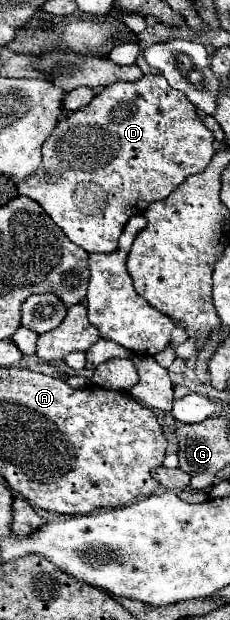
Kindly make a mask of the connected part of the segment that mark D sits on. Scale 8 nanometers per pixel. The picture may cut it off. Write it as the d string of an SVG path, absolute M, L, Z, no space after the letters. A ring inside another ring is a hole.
M144 75L132 83L112 83L84 109L68 115L42 147L42 165L34 175L18 183L18 193L34 199L64 231L64 235L88 253L112 253L130 217L142 215L150 203L166 199L186 177L202 173L214 155L212 131L198 117L186 95L172 89L162 75Z

